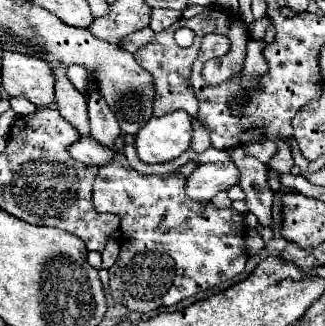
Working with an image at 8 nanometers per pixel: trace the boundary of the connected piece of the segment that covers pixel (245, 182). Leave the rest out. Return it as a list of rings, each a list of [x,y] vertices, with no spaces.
[[[234,146],[228,150],[232,160],[236,162],[242,176],[242,190],[246,194],[248,212],[252,212],[262,226],[272,226],[272,200],[274,192],[268,186],[268,166],[258,158],[248,156],[242,146]]]

